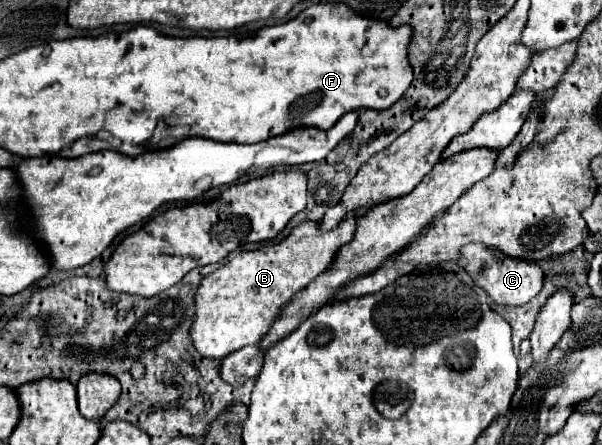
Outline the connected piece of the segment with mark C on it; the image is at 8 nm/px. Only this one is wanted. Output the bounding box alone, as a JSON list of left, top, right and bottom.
[462,244,544,306]

